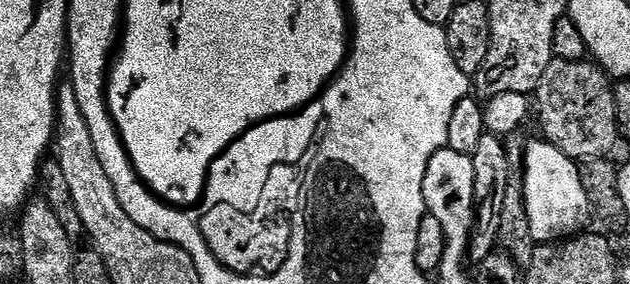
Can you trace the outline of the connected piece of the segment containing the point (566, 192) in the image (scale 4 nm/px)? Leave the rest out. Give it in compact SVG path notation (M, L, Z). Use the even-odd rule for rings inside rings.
M550 141L528 142L525 147L523 168L523 192L531 235L536 244L558 242L582 232L593 210L586 195L581 167L563 150Z

